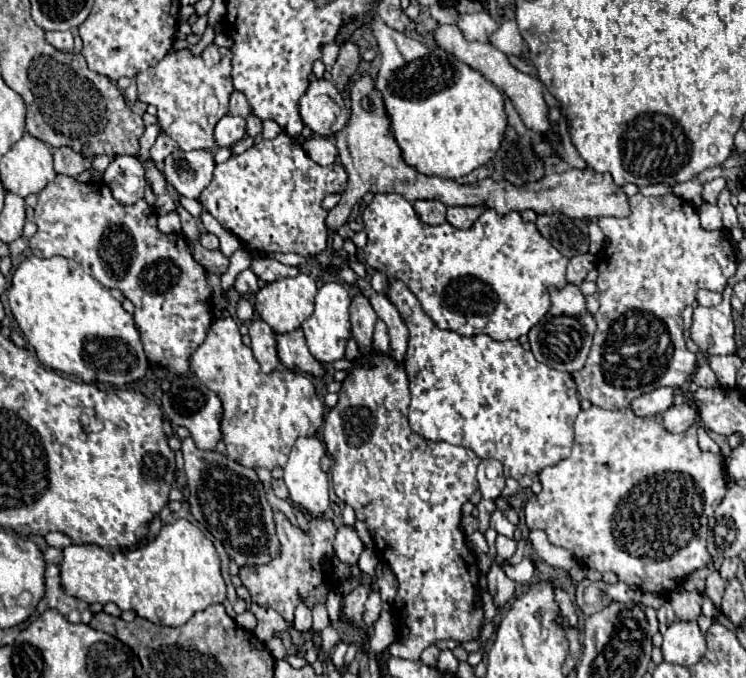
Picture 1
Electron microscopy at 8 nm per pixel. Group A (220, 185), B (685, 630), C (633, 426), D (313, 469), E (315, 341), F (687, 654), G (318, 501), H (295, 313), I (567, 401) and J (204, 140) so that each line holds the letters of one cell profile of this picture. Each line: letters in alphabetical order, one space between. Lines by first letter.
A
B F
C
D G
E
H
I
J

